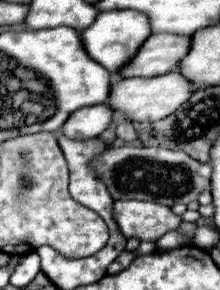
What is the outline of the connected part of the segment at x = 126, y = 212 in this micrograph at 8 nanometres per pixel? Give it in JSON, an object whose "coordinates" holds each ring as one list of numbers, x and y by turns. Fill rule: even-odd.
{"coordinates":[[136,199,114,201,114,219,126,239,138,237,140,241,158,241,164,233,182,225,182,217,170,207]]}

